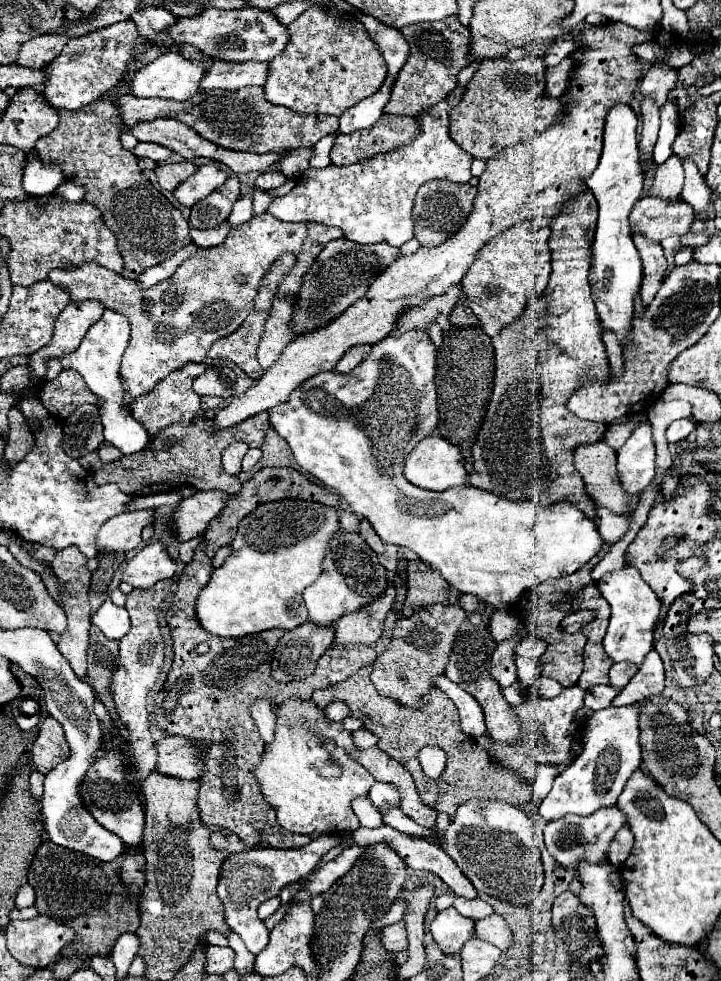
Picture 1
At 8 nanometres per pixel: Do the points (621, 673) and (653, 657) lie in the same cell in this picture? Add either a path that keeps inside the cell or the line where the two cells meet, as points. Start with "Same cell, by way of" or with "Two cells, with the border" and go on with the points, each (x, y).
Two cells, with the border (623, 689), (633, 679), (633, 676), (637, 674), (640, 665)

